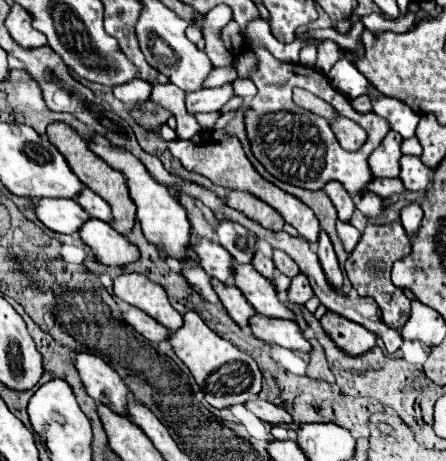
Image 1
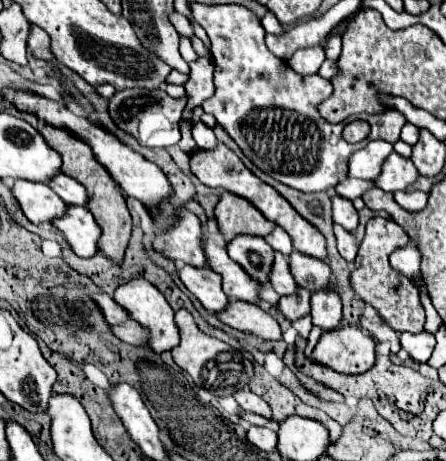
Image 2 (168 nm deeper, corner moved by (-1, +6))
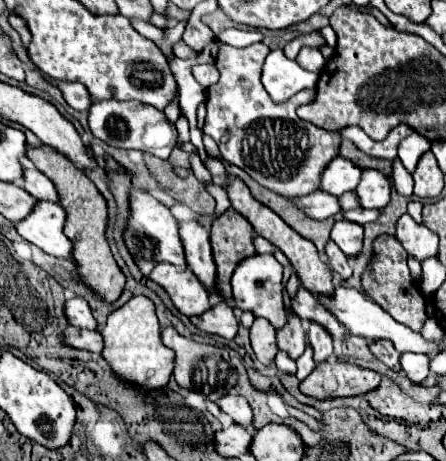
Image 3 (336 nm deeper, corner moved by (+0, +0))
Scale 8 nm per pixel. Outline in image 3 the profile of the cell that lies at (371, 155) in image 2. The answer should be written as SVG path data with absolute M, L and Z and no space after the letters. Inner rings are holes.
M337 156L323 170L319 190L327 192L331 196L341 196L343 192L355 190L357 184L359 184L359 178L361 178L361 168L357 168L355 164L351 164L345 158Z

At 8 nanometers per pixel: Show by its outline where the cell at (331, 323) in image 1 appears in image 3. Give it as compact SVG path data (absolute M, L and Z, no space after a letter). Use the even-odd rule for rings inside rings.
M335 356L317 364L315 370L299 384L305 396L317 400L333 400L345 396L359 396L371 392L381 382L381 376L373 370L359 368L355 364L343 364Z

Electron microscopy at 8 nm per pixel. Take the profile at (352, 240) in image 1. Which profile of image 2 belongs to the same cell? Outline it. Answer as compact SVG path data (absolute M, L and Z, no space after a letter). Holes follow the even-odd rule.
M334 226L334 234L336 234L336 240L338 240L340 256L346 258L348 262L352 262L356 258L356 252L358 252L358 242L356 242L354 234L348 234L348 230L344 230L340 226Z

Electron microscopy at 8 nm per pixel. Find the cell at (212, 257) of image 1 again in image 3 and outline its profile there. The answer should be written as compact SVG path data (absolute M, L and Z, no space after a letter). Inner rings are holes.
M129 188L129 212L131 214L129 214L127 226L123 230L123 240L125 240L129 254L133 256L135 264L137 264L137 268L143 272L143 276L147 276L161 262L167 262L179 270L185 270L187 264L185 264L183 246L181 246L181 240L177 234L177 220L173 218L169 208L163 206L153 196L149 196L147 192L143 192L139 188Z

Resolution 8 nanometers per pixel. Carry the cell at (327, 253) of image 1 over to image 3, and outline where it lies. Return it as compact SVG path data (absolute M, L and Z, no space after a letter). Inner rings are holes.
M313 322L309 324L307 340L309 340L309 346L313 348L313 360L317 364L325 362L333 354L333 340L319 324L313 324Z

